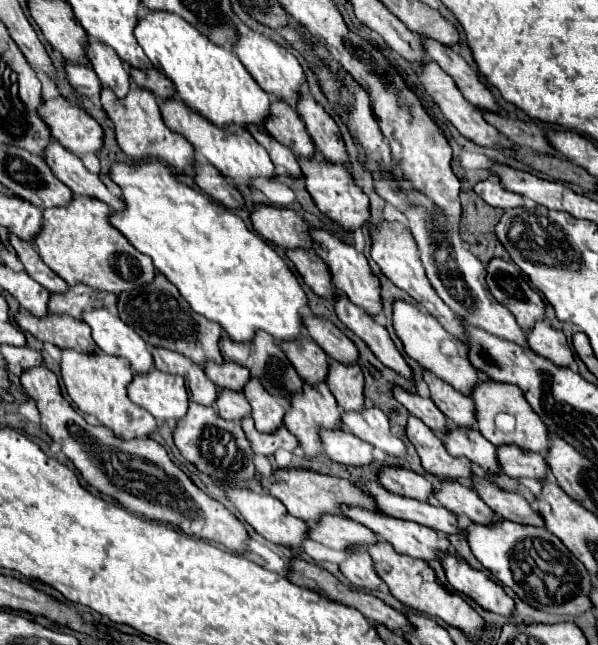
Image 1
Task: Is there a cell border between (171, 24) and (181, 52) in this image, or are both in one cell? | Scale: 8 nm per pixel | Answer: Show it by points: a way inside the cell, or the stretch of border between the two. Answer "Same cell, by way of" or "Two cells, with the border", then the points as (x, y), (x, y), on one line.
Same cell, by way of (177, 38)

